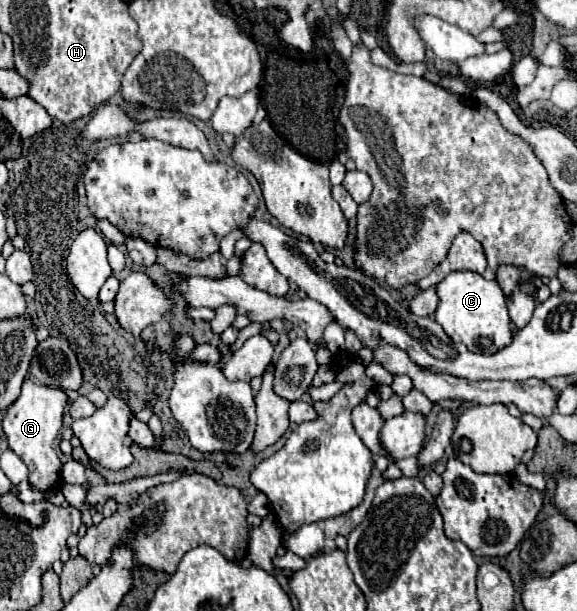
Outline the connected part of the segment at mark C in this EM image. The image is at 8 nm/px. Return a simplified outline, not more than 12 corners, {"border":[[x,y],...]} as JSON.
{"border":[[471,270],[435,286],[453,342],[491,354],[513,326],[503,290]]}

